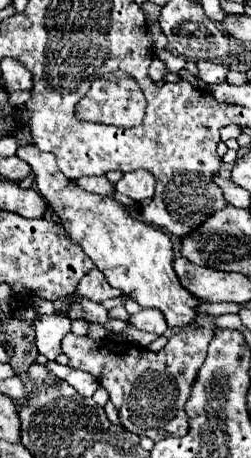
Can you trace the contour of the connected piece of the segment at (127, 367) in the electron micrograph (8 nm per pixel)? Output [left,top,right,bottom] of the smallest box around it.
[63,328,215,442]

